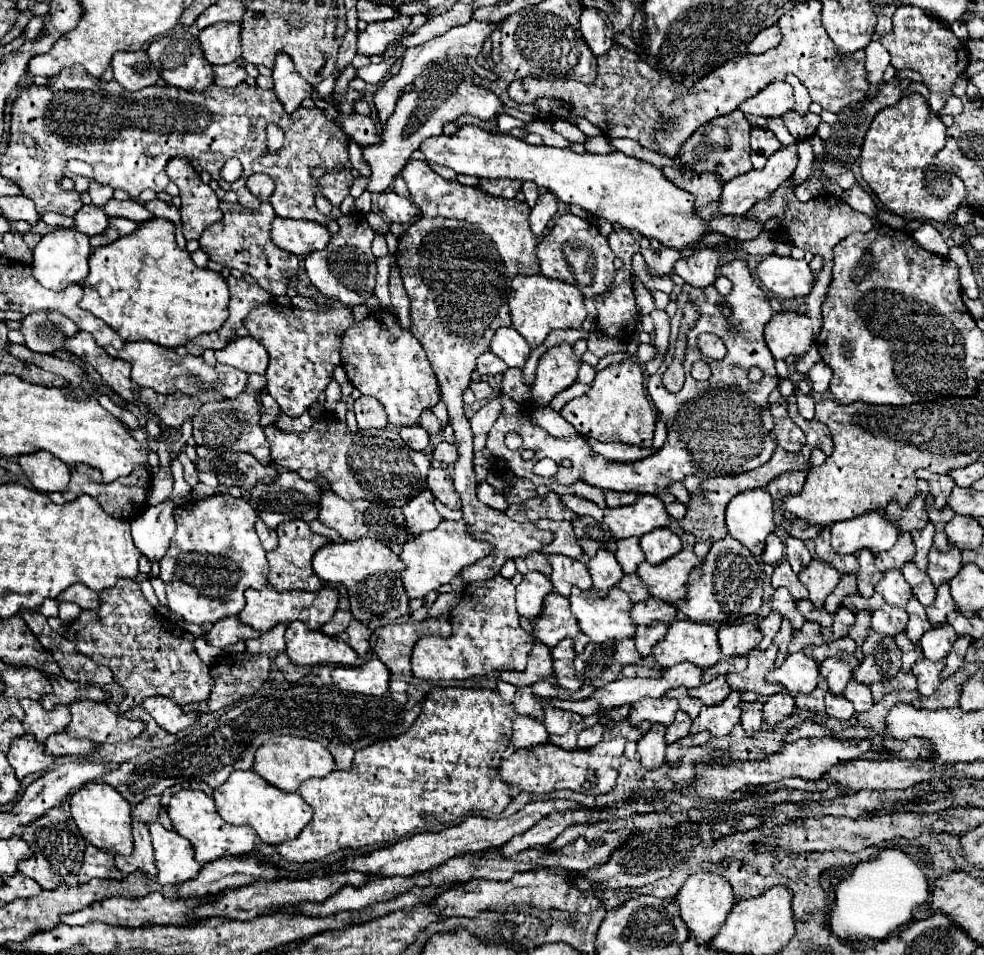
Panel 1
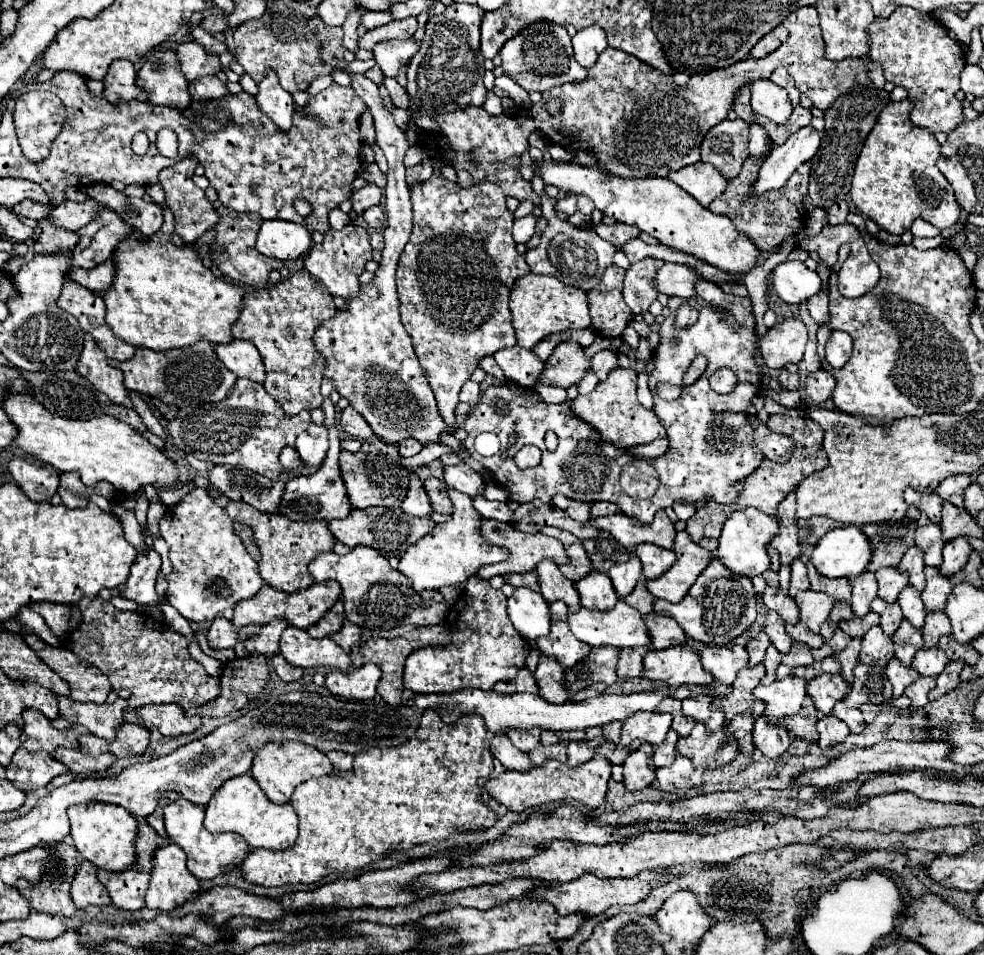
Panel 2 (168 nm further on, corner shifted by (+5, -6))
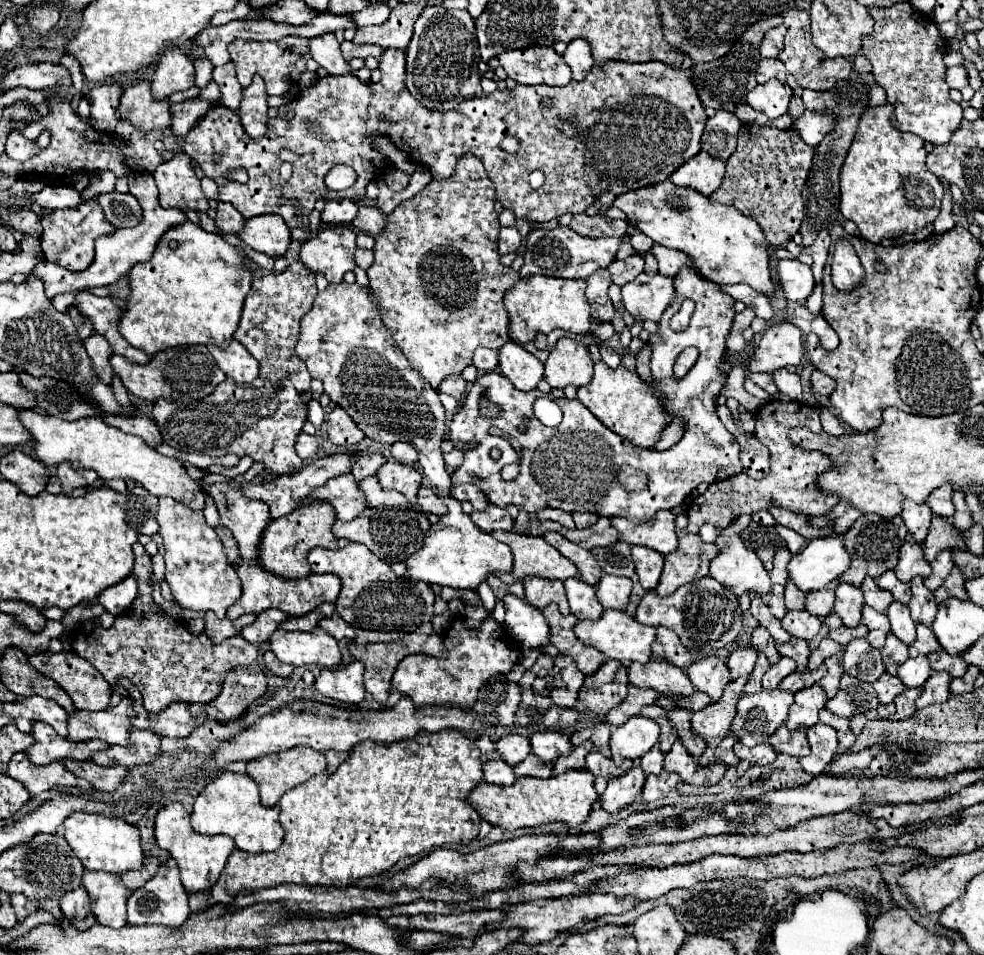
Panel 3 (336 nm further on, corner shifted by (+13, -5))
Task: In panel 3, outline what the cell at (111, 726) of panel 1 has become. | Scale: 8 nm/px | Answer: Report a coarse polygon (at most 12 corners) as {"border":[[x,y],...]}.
{"border":[[133,730],[131,746],[97,752],[101,766],[149,764],[159,756],[161,738]]}

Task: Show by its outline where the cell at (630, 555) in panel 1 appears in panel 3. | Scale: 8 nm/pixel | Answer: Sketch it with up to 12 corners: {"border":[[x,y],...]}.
{"border":[[603,576],[597,598],[605,610],[625,610],[631,580]]}

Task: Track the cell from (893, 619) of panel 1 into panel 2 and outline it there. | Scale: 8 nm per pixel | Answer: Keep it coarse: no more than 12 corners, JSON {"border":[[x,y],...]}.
{"border":[[875,625],[863,635],[859,661],[887,665],[893,639]]}

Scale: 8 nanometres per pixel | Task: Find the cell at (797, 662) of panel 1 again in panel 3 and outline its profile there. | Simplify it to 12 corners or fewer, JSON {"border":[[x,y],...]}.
{"border":[[793,694],[741,696],[729,732],[749,748],[785,724]]}

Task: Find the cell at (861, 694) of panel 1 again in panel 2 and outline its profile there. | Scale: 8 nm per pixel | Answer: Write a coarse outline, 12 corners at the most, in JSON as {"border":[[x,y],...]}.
{"border":[[837,701],[833,715],[847,723],[851,733],[865,729],[863,713],[859,709],[845,707]]}

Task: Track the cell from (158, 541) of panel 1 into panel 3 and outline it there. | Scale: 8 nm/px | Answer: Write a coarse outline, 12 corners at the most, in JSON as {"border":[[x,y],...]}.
{"border":[[133,576],[103,590],[97,600],[121,616],[137,596]]}

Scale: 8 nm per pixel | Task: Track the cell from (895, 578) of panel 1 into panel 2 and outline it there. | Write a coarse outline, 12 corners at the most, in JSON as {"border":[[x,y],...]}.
{"border":[[897,601],[885,603],[880,625],[893,635],[901,625],[903,613]]}

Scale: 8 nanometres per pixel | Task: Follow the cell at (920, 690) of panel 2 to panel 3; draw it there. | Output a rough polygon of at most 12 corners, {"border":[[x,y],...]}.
{"border":[[905,690],[895,698],[891,720],[905,720],[915,712],[921,690]]}

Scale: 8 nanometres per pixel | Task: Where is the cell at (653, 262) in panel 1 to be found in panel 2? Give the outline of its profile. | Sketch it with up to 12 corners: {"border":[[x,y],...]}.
{"border":[[655,259],[633,263],[625,275],[625,303],[649,311],[659,291]]}

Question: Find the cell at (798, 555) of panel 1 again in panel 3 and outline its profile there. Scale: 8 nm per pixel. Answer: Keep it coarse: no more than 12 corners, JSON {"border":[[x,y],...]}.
{"border":[[791,582],[785,586],[787,610],[805,608],[805,594]]}

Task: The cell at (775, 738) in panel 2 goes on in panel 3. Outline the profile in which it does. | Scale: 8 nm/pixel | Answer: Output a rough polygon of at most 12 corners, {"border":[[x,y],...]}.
{"border":[[735,742],[735,756],[749,764],[771,764],[777,752],[769,744],[755,748]]}

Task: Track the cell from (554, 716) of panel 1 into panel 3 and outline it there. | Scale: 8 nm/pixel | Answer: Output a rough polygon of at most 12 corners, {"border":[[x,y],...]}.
{"border":[[535,732],[531,750],[541,762],[555,762],[573,750],[559,732]]}

